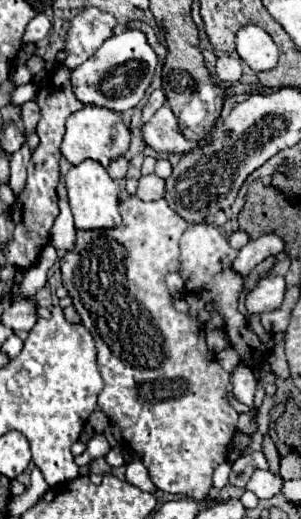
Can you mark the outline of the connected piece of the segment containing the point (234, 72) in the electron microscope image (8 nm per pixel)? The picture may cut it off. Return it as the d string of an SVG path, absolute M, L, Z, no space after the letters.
M219 56L215 62L215 70L221 80L235 84L241 78L241 60L231 56Z

